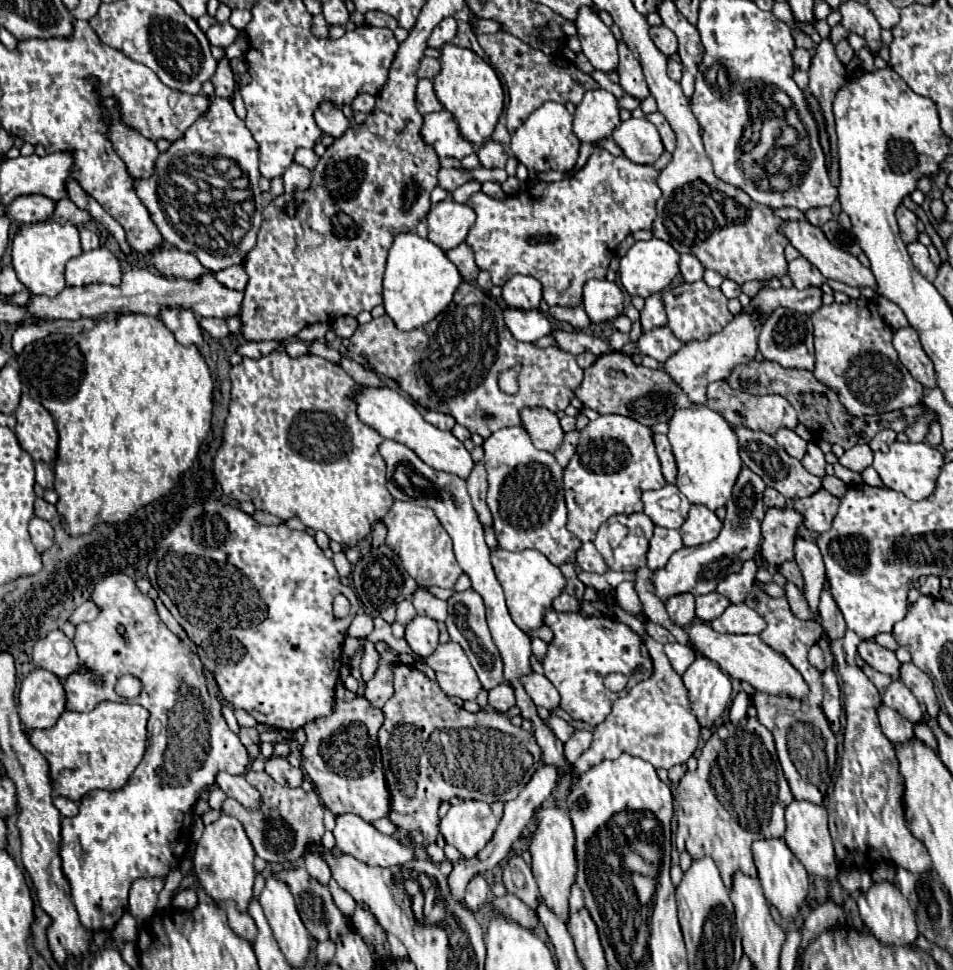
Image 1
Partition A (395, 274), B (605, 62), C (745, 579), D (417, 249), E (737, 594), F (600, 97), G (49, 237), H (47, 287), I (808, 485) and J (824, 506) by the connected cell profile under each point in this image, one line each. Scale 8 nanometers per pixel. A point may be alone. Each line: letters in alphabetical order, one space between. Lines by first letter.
A D
B
C E
F
G H
I
J

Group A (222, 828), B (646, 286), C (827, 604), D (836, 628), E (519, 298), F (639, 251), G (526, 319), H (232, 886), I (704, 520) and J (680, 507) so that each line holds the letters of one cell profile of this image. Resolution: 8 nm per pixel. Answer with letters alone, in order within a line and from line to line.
A H
B F
C D
E
G
I
J

